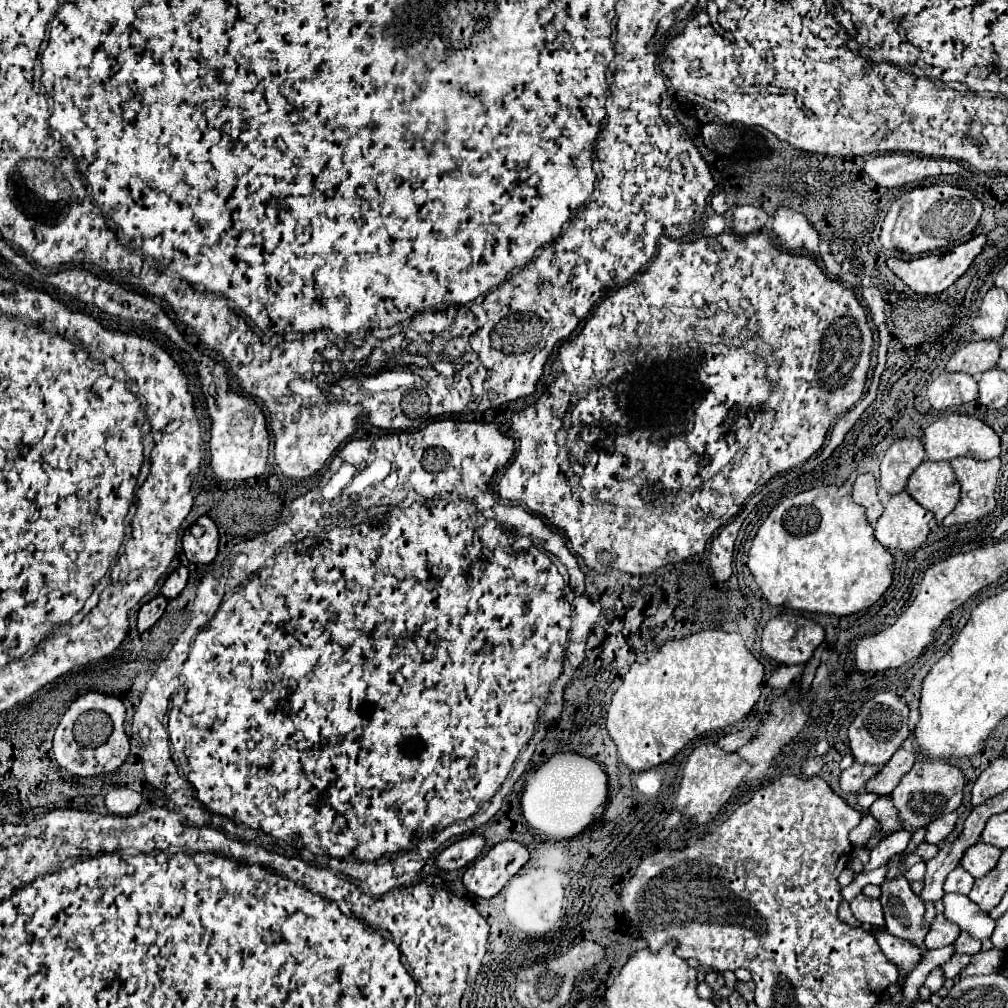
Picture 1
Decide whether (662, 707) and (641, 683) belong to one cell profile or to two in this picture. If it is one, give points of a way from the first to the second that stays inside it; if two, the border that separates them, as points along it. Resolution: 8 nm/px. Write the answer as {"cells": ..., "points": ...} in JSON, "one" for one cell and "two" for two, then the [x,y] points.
{"cells":"one","points":[[650,697]]}

